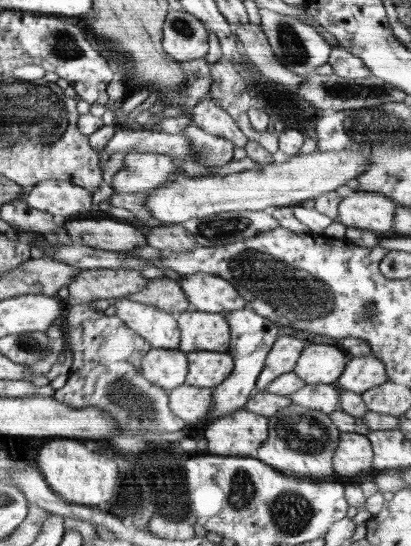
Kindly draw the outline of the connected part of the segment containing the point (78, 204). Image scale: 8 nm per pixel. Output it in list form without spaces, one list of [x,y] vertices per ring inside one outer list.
[[[49,179],[37,183],[28,193],[24,193],[23,198],[32,209],[51,213],[52,217],[57,217],[59,220],[67,220],[76,218],[78,213],[89,211],[92,208],[91,191],[83,187],[74,185],[74,183],[64,180]]]

